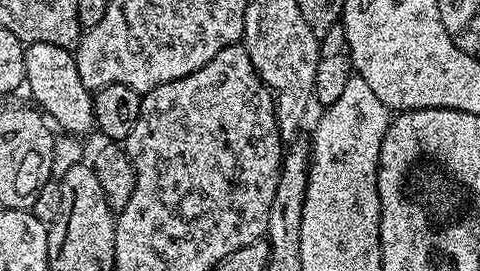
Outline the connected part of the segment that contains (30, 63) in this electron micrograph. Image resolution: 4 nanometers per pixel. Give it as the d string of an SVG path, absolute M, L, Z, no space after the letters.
M50 43L28 44L25 47L24 86L29 87L33 94L32 102L63 130L70 131L73 135L81 135L80 137L88 136L94 130L93 97L90 88L85 87L79 77L77 60L70 48Z

